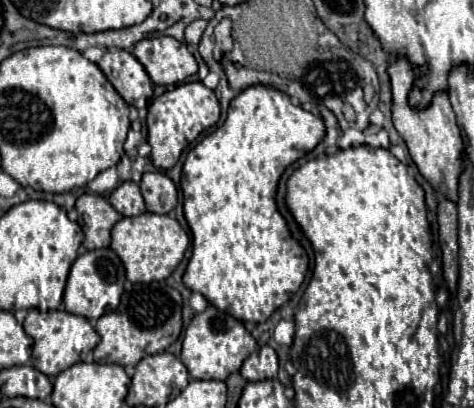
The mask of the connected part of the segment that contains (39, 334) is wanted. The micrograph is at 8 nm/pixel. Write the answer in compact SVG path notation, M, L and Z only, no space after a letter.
M29 309L23 327L25 327L27 335L33 337L33 355L31 355L33 367L43 371L49 377L55 377L63 369L69 369L71 365L83 361L83 357L89 351L93 351L101 339L99 333L93 329L93 325L85 317L73 315L69 311Z

